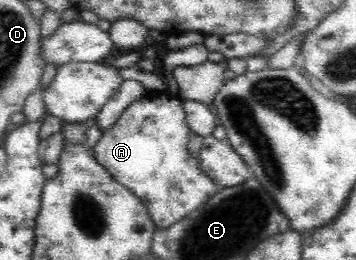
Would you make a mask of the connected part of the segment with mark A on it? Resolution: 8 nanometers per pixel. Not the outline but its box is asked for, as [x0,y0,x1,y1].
[93,91,220,228]

